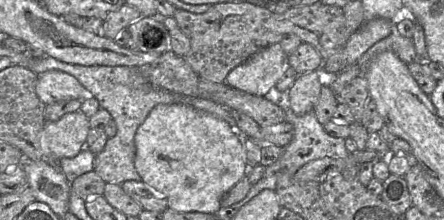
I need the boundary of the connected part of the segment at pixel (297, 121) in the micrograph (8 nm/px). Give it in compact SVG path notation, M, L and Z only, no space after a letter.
M275 88L271 89L268 94L264 96L270 102L276 104L284 111L285 121L293 125L294 136L291 142L283 148L282 155L280 158L271 166L266 167L264 176L260 179L258 183L253 185L249 192L247 193L245 199L245 204L250 202L254 197L256 197L263 190L276 190L278 176L280 172L287 172L294 175L302 166L310 161L322 159L322 158L346 158L349 156L349 152L345 146L345 139L334 138L329 136L325 130L324 126L319 123L313 110L304 114L296 115L289 104L288 90L280 92Z

